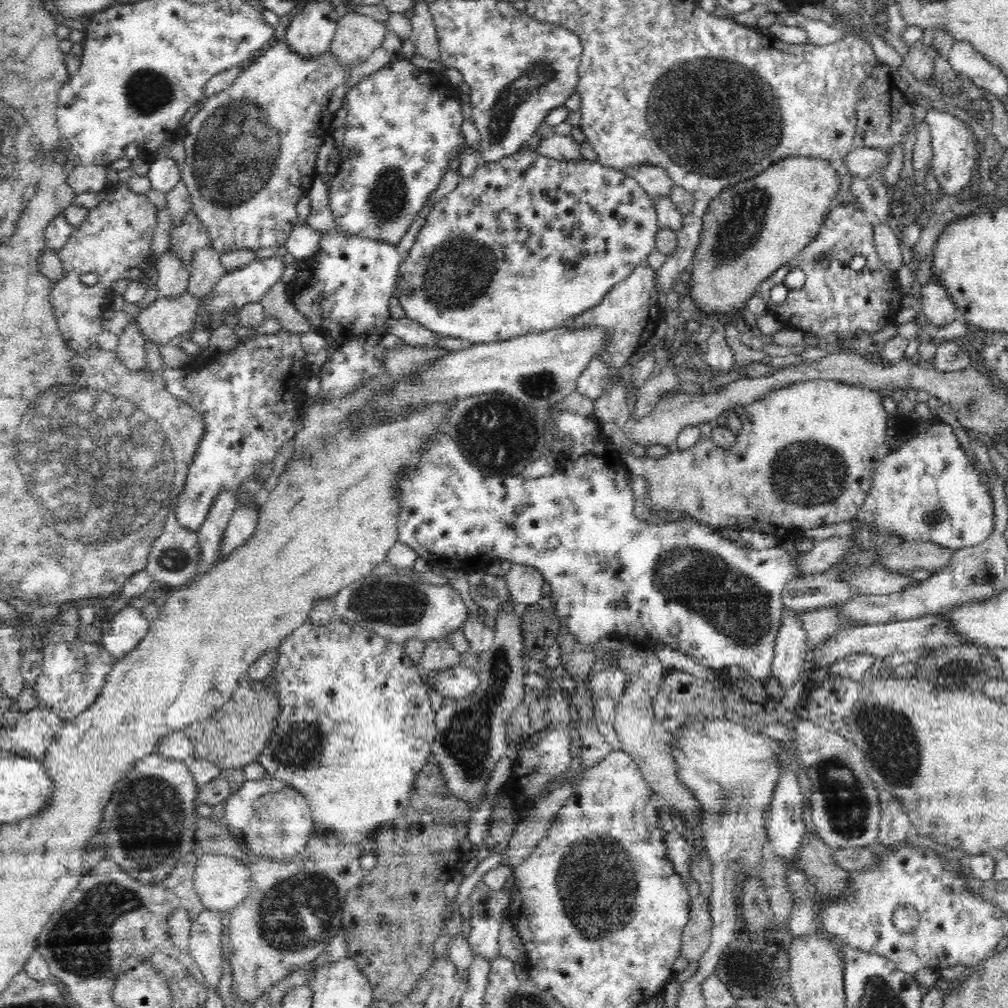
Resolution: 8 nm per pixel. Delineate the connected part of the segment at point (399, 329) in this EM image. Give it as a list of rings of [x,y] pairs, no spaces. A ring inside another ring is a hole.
[[[391,316],[387,334],[399,337],[404,340],[406,345],[426,348],[439,347],[438,336],[435,332],[406,316],[400,319]]]

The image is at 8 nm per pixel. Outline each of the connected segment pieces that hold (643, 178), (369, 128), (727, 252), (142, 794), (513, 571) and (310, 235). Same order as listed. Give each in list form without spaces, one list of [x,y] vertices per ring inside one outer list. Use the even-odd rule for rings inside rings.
[[[636,164],[624,168],[624,173],[638,182],[651,197],[660,196],[661,193],[671,194],[672,179],[668,178],[665,168],[656,165]]]
[[[399,55],[389,65],[371,74],[367,79],[361,80],[347,92],[345,96],[347,115],[344,129],[339,135],[339,146],[341,147],[341,153],[339,154],[340,162],[338,163],[337,172],[331,175],[327,182],[329,188],[328,206],[329,210],[332,211],[334,232],[338,232],[342,236],[358,236],[362,240],[374,240],[380,244],[392,244],[393,247],[397,247],[400,240],[406,236],[406,232],[412,226],[412,222],[414,222],[414,218],[416,218],[418,212],[430,202],[429,196],[438,188],[442,177],[447,173],[446,170],[448,170],[450,162],[453,164],[459,152],[466,147],[465,136],[461,127],[465,119],[460,109],[460,90],[454,88],[444,76],[442,76],[442,88],[436,88],[434,84],[436,84],[434,76],[428,70],[416,67],[415,64],[411,64],[408,61],[407,57]]]
[[[792,158],[766,167],[754,178],[732,184],[714,197],[704,215],[700,243],[688,270],[692,273],[688,290],[700,315],[725,314],[726,319],[740,316],[748,299],[760,292],[760,285],[772,277],[780,266],[800,255],[817,236],[826,220],[830,202],[840,193],[839,186],[835,165],[822,159]]]
[[[158,753],[136,762],[131,775],[116,788],[116,794],[103,812],[101,831],[105,834],[107,857],[142,885],[162,883],[176,864],[194,851],[197,820],[200,817],[196,813],[199,788],[184,762],[165,758]]]
[[[513,564],[506,575],[506,581],[513,602],[531,606],[542,598],[542,585],[545,580],[537,568]]]
[[[307,222],[296,225],[288,241],[288,259],[302,262],[304,259],[314,259],[319,251],[322,234],[311,228]]]

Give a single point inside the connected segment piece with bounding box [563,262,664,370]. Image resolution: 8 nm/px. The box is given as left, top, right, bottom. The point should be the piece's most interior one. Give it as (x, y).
(629, 314)

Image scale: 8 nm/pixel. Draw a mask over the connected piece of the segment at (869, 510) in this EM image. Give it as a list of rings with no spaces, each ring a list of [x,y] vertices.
[[[934,419],[924,432],[883,458],[856,518],[876,521],[879,532],[895,529],[908,543],[931,540],[950,548],[976,546],[992,534],[995,523],[993,495],[981,475],[952,426]]]

